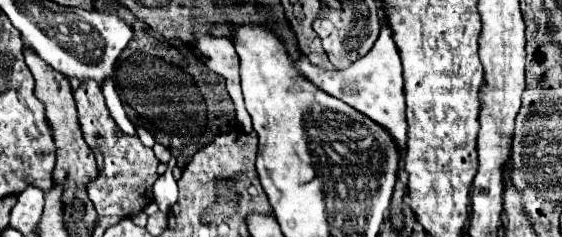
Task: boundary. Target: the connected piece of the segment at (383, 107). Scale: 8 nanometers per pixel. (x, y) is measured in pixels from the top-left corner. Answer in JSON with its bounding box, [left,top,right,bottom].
[296,24,406,156]

